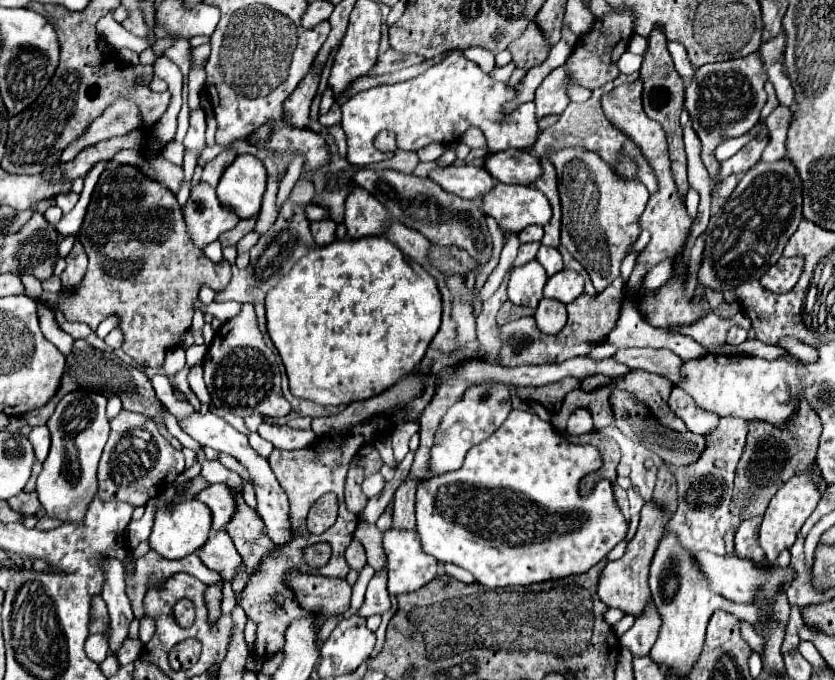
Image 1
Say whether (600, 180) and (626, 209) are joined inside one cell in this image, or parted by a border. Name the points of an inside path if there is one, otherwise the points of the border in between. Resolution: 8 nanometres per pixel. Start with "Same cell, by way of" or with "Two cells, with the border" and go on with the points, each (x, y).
Same cell, by way of (614, 192)

